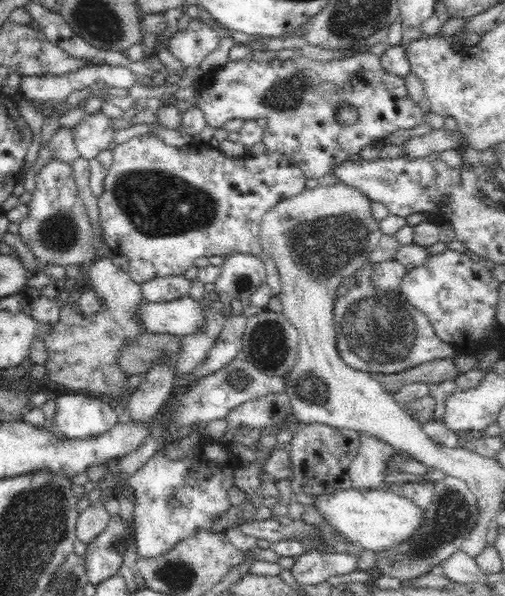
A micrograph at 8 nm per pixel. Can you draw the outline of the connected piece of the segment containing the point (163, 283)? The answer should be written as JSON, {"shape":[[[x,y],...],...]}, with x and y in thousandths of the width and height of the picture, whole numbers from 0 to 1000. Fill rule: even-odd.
{"shape":[[[339,461],[275,475],[275,485],[283,500],[295,507],[335,507],[370,497],[378,475],[364,463]]]}

